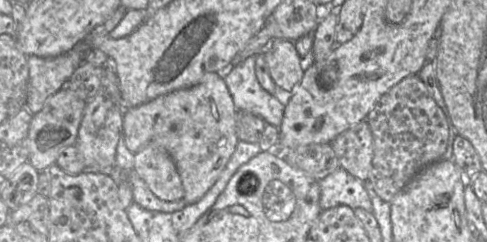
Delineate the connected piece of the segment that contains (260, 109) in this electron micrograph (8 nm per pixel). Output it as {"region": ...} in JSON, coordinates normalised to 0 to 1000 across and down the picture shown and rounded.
{"region":[[[511,231],[460,306],[460,339],[487,455],[536,483],[546,512],[573,525],[581,496],[585,426],[534,351],[524,298],[526,231]]]}

